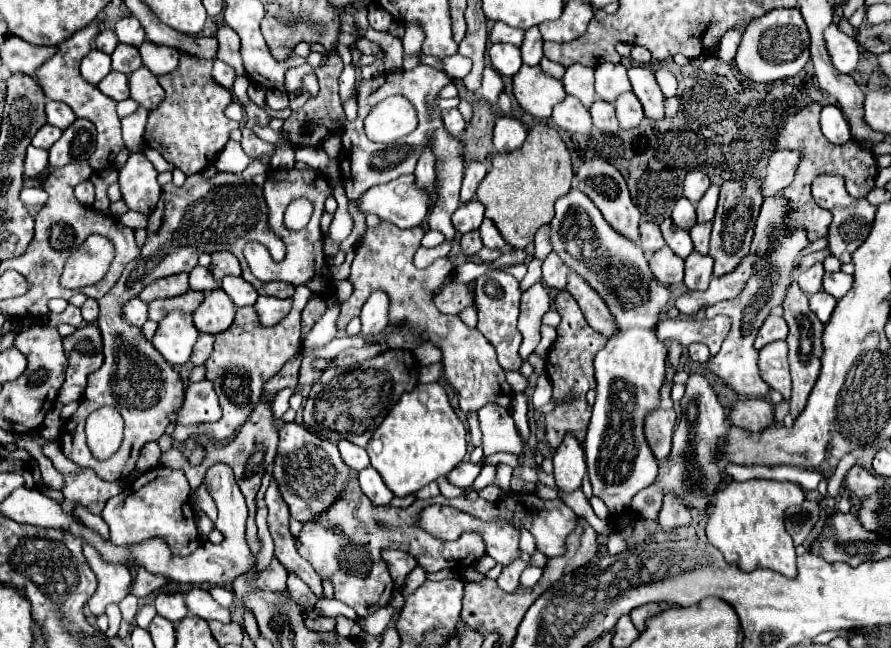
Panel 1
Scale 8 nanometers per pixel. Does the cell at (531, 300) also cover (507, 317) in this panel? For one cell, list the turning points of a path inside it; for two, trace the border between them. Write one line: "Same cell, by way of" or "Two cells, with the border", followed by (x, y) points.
Two cells, with the border (521, 346), (522, 334), (521, 332), (519, 332), (518, 329), (518, 317), (520, 314), (520, 299), (522, 296), (522, 292)

